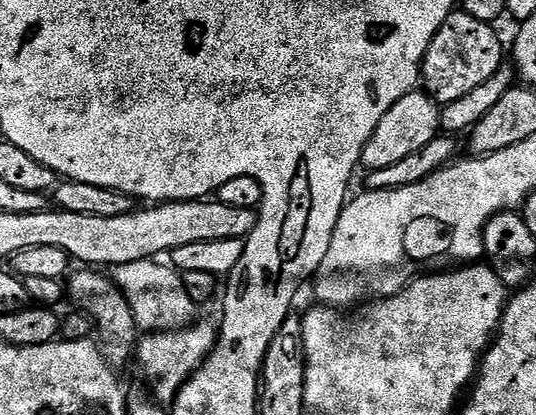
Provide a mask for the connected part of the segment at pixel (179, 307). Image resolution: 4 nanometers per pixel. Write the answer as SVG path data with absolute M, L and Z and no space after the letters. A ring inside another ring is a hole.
M156 259L130 261L126 265L115 268L114 282L124 292L126 301L136 319L137 328L141 332L174 331L189 326L197 318L197 304L192 302L181 272L167 262Z

